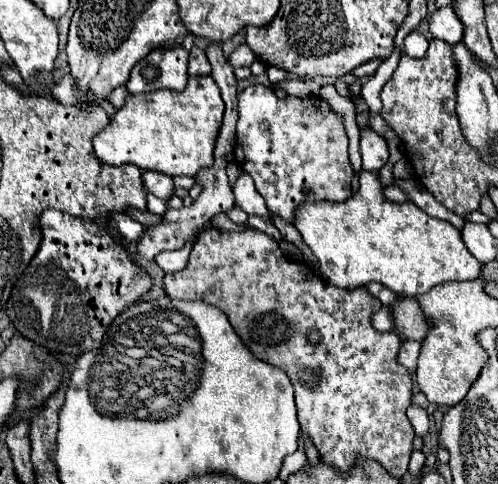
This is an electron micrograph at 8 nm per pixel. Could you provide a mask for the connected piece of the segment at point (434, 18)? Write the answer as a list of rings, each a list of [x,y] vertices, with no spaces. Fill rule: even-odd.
[[[454,4],[438,8],[430,16],[430,32],[434,38],[446,40],[448,44],[458,44],[464,36],[464,24],[454,12]]]

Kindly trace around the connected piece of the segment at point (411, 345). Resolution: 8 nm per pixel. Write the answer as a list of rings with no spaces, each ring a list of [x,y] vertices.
[[[402,340],[400,352],[398,352],[398,364],[402,364],[404,368],[408,368],[414,374],[418,352],[420,352],[420,342],[416,342],[416,340]]]

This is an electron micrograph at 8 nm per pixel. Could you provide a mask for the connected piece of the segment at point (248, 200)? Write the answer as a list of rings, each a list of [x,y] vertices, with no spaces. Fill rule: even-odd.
[[[242,172],[236,178],[232,190],[234,190],[234,196],[236,196],[236,206],[240,206],[248,214],[260,216],[266,222],[272,222],[272,214],[268,212],[268,208],[264,204],[264,198],[256,192],[254,182],[252,182],[252,178],[246,172]]]

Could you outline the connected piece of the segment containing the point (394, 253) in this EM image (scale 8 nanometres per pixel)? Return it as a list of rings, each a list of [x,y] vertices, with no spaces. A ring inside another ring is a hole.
[[[362,170],[360,190],[346,202],[308,202],[300,206],[294,224],[314,252],[322,278],[344,290],[380,282],[392,292],[412,298],[436,284],[476,280],[482,274],[482,262],[468,252],[460,230],[440,218],[428,218],[412,202],[388,202],[376,172]]]

